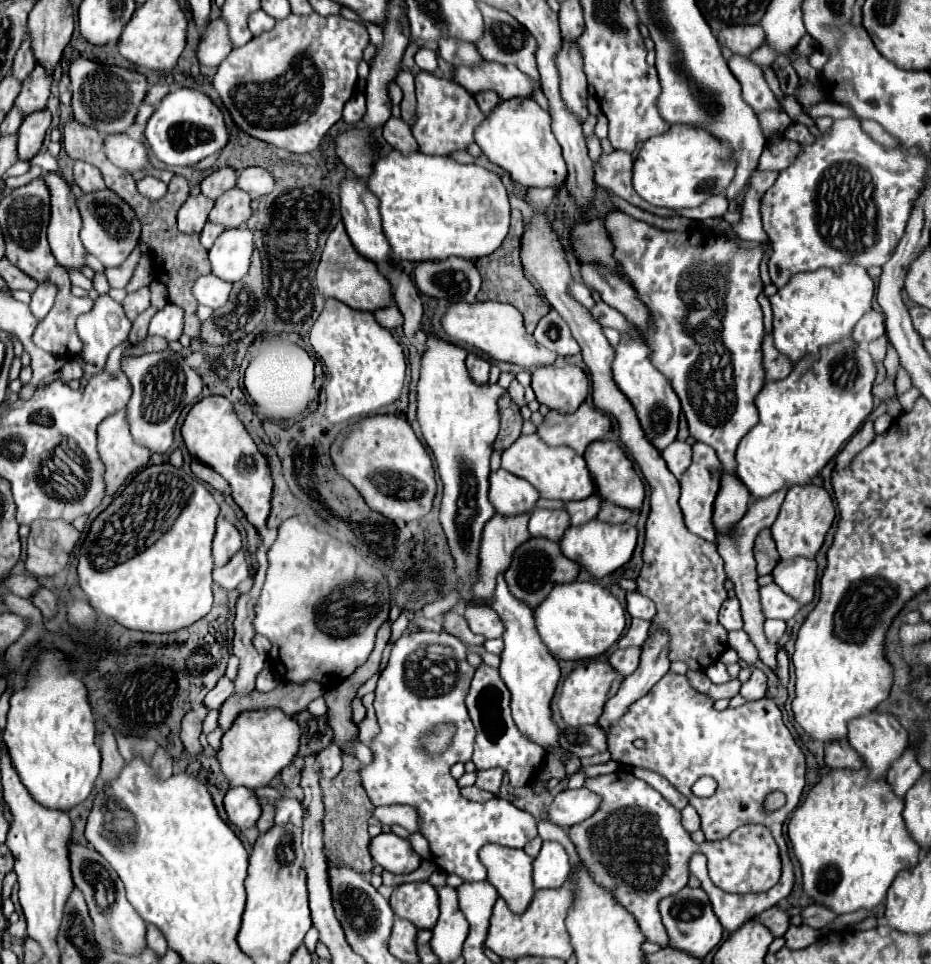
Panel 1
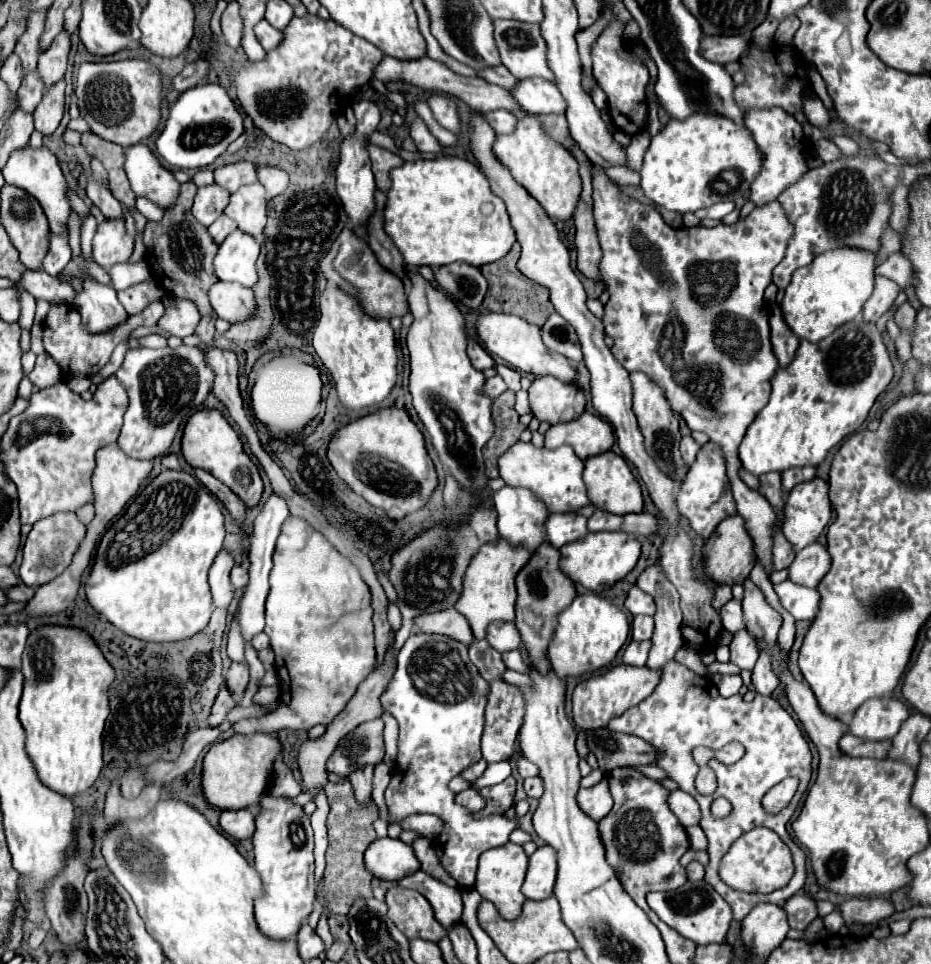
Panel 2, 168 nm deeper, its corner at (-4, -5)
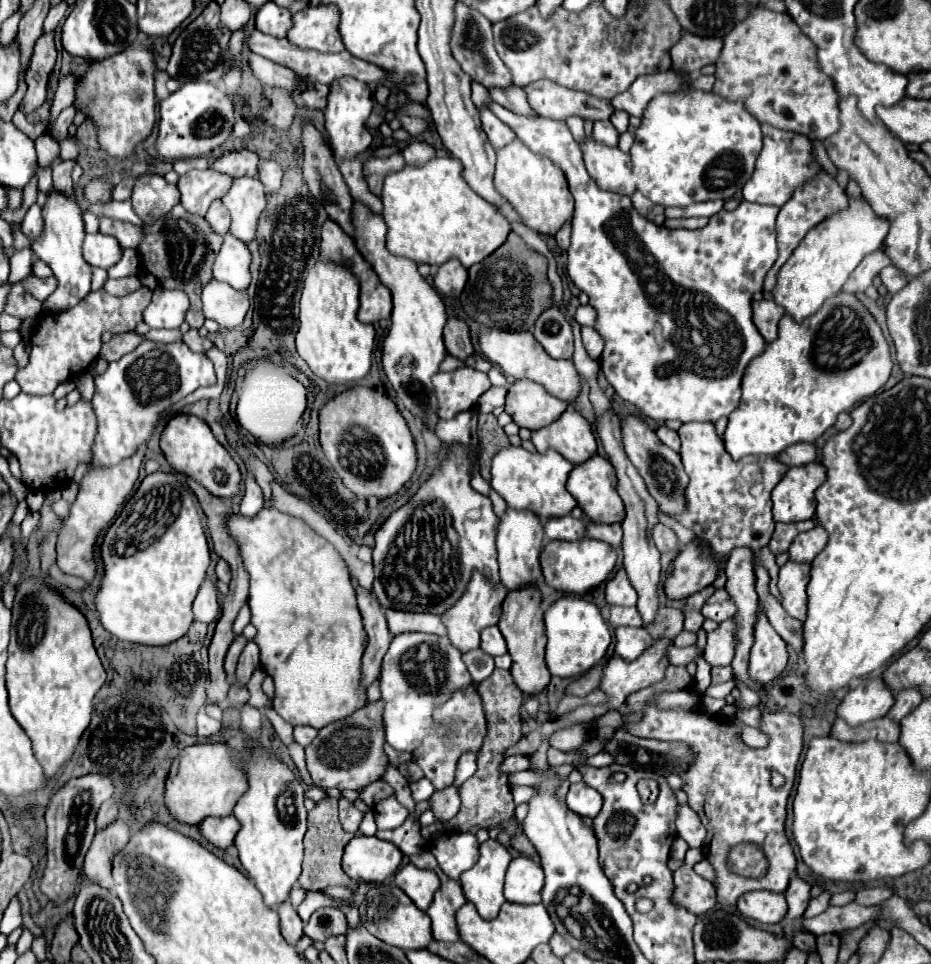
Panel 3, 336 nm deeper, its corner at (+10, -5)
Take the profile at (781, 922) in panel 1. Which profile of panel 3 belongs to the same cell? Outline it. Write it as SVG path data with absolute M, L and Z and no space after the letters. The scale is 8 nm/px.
M794 876L792 882L788 884L788 890L784 892L784 896L786 896L786 902L788 902L786 918L796 920L808 908L808 902L810 902L810 884L804 882L804 880L800 880L798 876Z

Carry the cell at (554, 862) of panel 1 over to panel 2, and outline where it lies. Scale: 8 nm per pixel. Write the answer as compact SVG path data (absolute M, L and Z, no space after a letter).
M550 846L538 848L528 862L526 880L522 886L522 894L530 900L550 898L556 882L556 856Z

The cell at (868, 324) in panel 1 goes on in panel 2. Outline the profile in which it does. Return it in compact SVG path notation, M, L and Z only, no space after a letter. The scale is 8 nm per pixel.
M876 276L874 292L872 292L872 296L866 300L866 304L862 308L862 318L870 320L870 322L876 322L894 304L898 292L900 292L898 284L894 284L892 280L888 280L884 276Z

